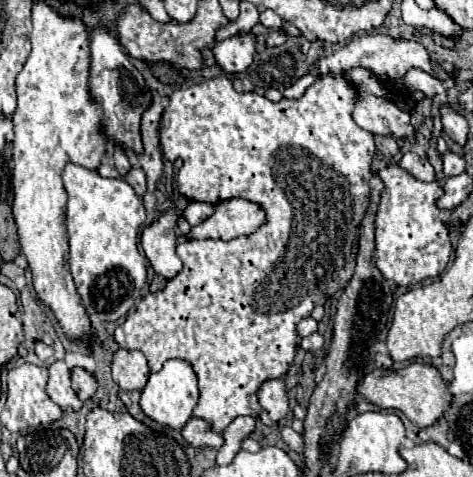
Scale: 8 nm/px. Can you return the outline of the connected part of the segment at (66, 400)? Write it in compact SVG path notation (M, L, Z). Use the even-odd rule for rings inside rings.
M56 361L48 367L50 371L50 379L48 379L48 395L50 399L62 407L64 413L74 413L74 411L80 411L82 407L82 401L78 399L76 391L72 389L72 375L70 375L70 369L66 367L64 361Z

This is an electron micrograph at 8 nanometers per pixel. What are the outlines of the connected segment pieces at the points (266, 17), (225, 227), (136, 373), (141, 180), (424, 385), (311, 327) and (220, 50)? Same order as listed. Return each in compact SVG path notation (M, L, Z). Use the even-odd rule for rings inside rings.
M262 11L260 13L260 23L264 25L264 27L268 27L268 29L280 29L282 27L282 19L274 13L274 11Z
M232 199L218 203L212 217L198 223L188 233L188 239L222 239L230 241L234 237L256 231L264 223L264 211L260 205L246 199Z
M118 349L112 357L112 379L124 391L140 391L148 381L148 365L142 351Z
M132 165L132 169L126 173L126 177L124 177L124 179L134 187L136 195L144 195L144 193L146 193L146 175L144 175L142 167Z
M412 363L400 371L374 369L358 381L356 389L368 403L378 405L382 409L398 409L418 427L432 425L438 417L444 415L444 411L452 403L452 395L446 391L446 381L432 365L424 363Z
M306 317L302 319L298 325L296 325L296 331L300 337L308 337L310 333L314 333L318 329L318 323L312 319L312 317Z
M248 33L244 37L234 35L222 43L218 43L214 49L214 59L216 65L226 71L228 75L234 73L242 73L252 65L252 57L254 57L254 35Z

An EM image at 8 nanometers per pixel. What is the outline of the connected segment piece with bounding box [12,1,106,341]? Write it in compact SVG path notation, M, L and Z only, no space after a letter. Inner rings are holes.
M34 1L32 5L32 33L30 33L30 43L32 43L32 53L28 57L28 61L24 63L22 71L18 73L16 77L16 93L18 93L18 107L14 111L14 141L12 141L12 159L14 159L14 171L12 171L12 187L14 187L14 205L12 205L12 213L14 213L14 221L18 225L18 235L20 235L20 249L22 253L26 255L28 259L28 265L30 265L30 271L32 271L32 279L34 279L34 291L38 293L38 297L54 311L58 323L62 325L64 333L74 339L74 341L88 341L88 331L90 331L90 319L80 303L80 297L76 293L76 287L74 287L74 281L72 281L72 275L70 271L66 271L68 267L68 235L66 235L66 203L68 203L68 195L64 191L64 185L62 185L62 169L66 163L76 163L76 165L82 165L82 167L92 167L96 169L102 161L104 161L104 155L106 155L106 133L104 133L104 111L102 111L102 105L98 101L92 99L90 95L90 85L88 85L88 77L90 77L90 41L88 41L88 31L86 31L86 25L80 17L64 17L60 15L54 7L50 7L46 1Z

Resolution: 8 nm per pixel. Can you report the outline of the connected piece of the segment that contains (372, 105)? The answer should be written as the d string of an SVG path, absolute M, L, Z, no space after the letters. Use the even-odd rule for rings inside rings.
M360 91L352 117L362 129L370 131L372 135L400 135L408 137L414 143L414 127L410 125L410 113L400 111L388 99L380 99L376 95Z

